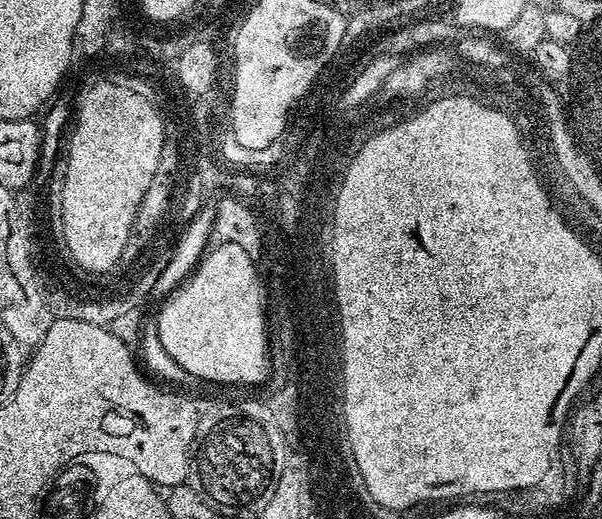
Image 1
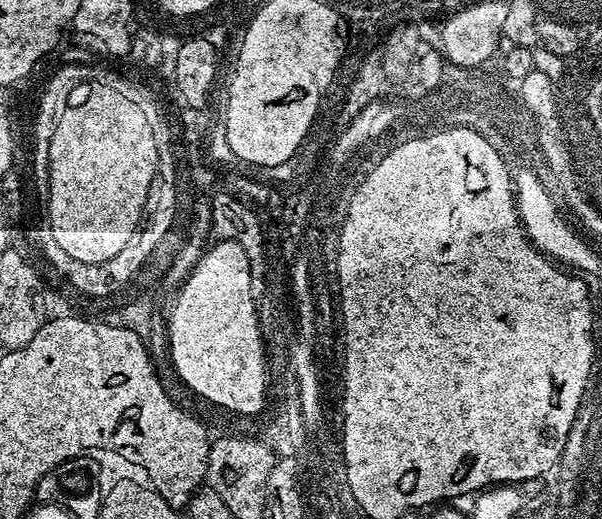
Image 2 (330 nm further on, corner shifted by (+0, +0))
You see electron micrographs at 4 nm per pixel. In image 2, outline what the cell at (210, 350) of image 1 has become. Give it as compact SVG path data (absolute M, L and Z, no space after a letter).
M217 240L211 246L213 248L209 247L203 253L175 293L176 305L168 320L167 347L178 375L203 399L227 402L228 408L237 408L242 415L254 416L262 410L260 400L265 390L265 355L257 303L251 297L250 262L246 258L246 250L236 241Z

